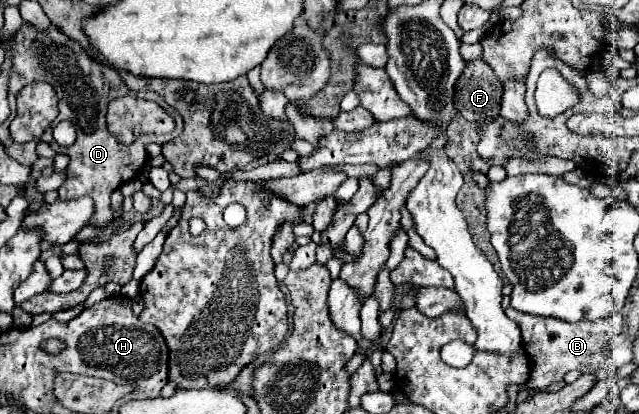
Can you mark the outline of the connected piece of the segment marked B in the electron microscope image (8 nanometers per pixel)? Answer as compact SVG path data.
M509 307L505 313L513 321L517 321L521 329L523 347L529 357L529 369L531 369L527 387L537 387L537 389L547 389L555 383L561 383L565 373L573 369L581 373L595 373L599 367L607 367L603 347L611 341L613 335L619 335L623 329L619 313L609 319L581 321L581 323L567 323L561 319L553 319L553 317L525 315L525 313L515 311L513 307Z

